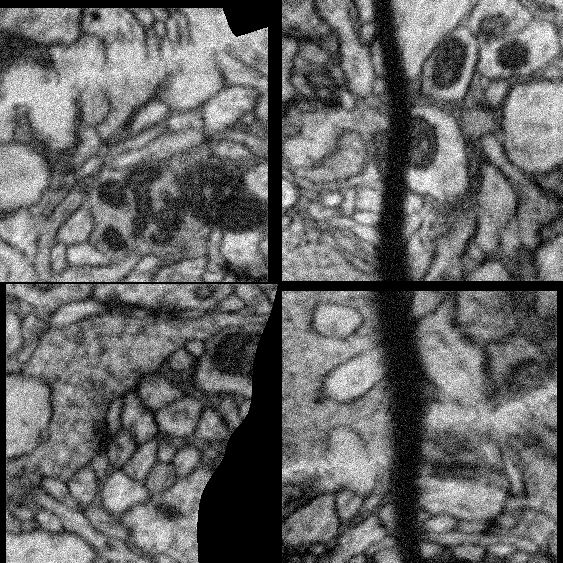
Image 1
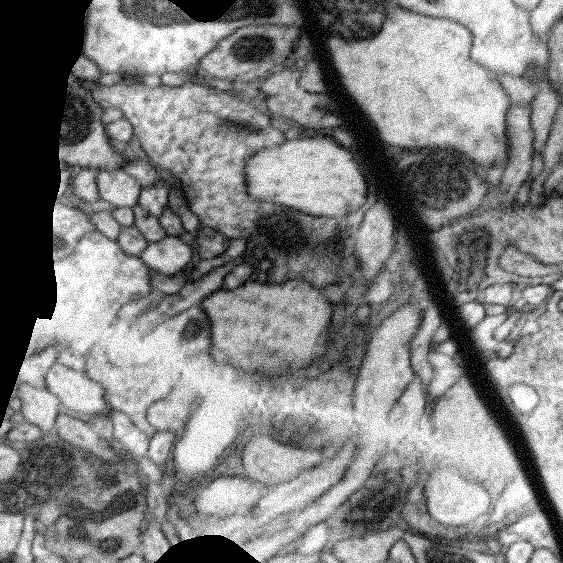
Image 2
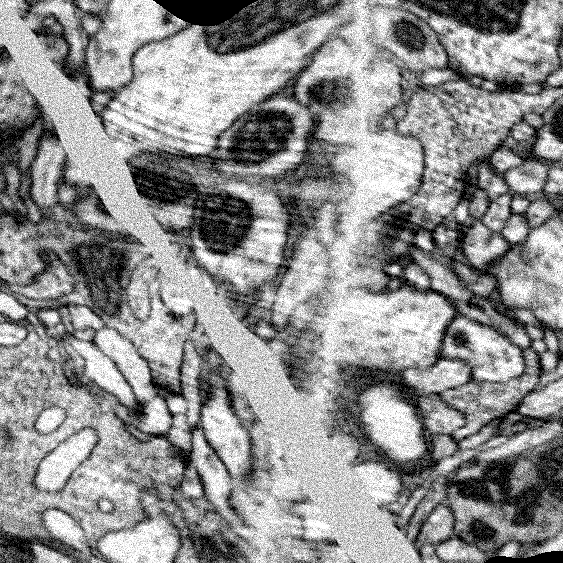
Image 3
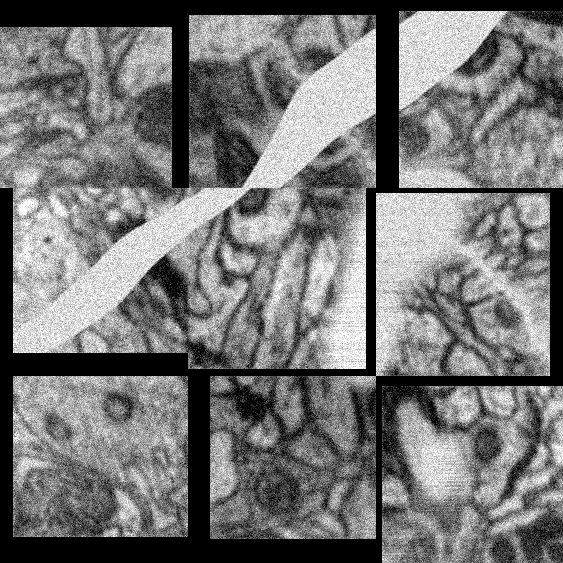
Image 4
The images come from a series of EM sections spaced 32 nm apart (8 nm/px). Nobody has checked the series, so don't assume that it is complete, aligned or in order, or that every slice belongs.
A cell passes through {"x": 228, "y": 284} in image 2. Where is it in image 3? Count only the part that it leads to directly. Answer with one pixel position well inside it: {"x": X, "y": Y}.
{"x": 417, "y": 279}

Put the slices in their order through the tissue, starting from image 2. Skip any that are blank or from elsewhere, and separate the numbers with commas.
2, 3, 1, 4

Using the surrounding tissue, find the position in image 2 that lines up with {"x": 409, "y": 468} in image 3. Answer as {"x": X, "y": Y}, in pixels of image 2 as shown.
{"x": 187, "y": 479}

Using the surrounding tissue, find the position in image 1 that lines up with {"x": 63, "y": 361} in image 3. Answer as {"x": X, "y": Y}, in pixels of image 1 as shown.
{"x": 339, "y": 247}

